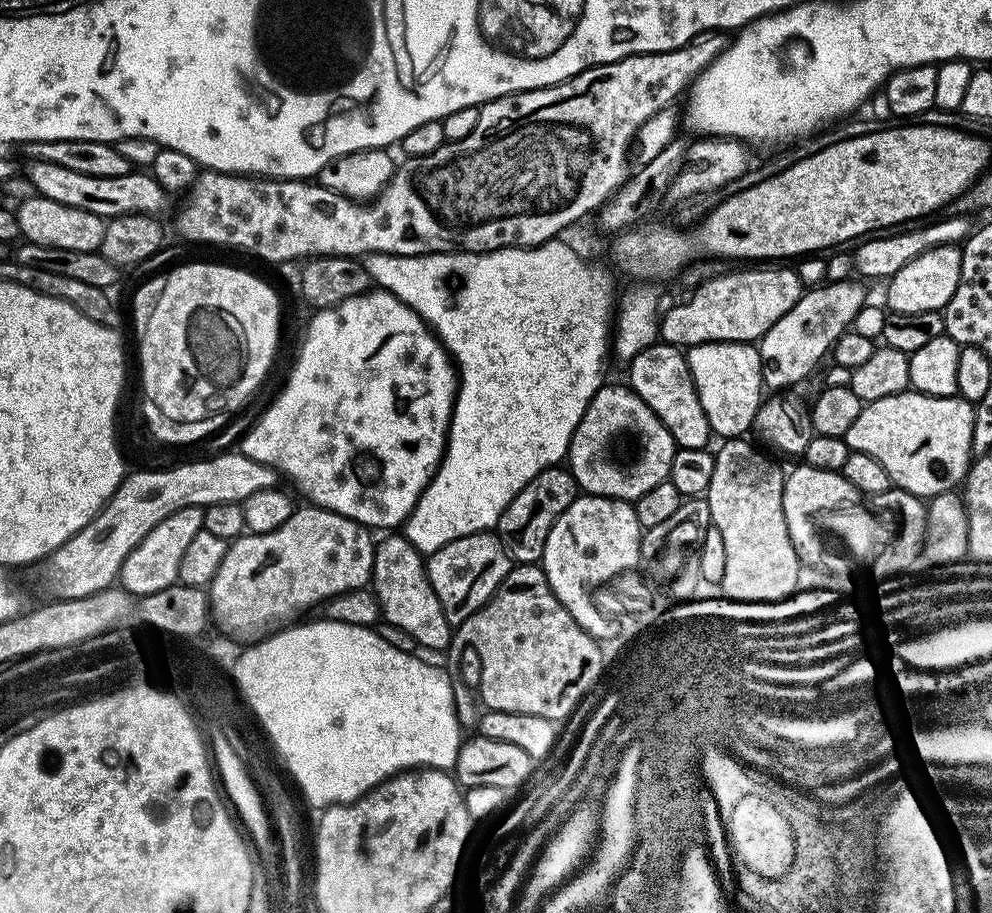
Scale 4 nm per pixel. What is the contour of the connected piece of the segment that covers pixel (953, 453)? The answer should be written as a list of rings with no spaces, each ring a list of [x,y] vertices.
[[[909,390],[867,401],[843,438],[849,452],[870,454],[882,462],[895,487],[931,498],[963,485],[974,459],[973,426],[973,405],[959,395],[928,396]]]

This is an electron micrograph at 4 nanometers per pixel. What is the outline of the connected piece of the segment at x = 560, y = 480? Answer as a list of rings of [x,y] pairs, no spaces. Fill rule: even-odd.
[[[557,466],[542,470],[506,506],[502,518],[498,518],[494,532],[500,537],[502,546],[507,550],[516,564],[540,564],[546,550],[546,538],[554,522],[575,502],[578,485],[567,467]]]

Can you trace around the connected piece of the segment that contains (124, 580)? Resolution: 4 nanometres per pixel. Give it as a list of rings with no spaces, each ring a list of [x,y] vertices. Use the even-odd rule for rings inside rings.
[[[183,508],[170,518],[162,518],[146,538],[133,552],[126,558],[126,562],[120,568],[118,577],[119,587],[123,588],[129,596],[139,598],[149,596],[158,590],[166,590],[166,586],[177,583],[178,565],[182,563],[182,553],[186,550],[186,545],[193,540],[194,534],[198,534],[204,528],[203,508]]]

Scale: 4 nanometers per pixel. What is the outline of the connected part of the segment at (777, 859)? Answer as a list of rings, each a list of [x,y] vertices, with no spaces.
[[[741,796],[739,803],[735,803],[735,807],[726,812],[726,818],[728,821],[725,822],[724,828],[728,831],[728,844],[732,847],[732,852],[737,856],[740,861],[738,861],[739,867],[748,868],[750,871],[753,871],[754,874],[761,875],[762,878],[766,879],[778,879],[780,876],[784,876],[788,870],[790,870],[791,863],[794,861],[795,854],[795,838],[794,834],[791,832],[790,824],[786,822],[776,807],[771,806],[770,802],[766,802],[766,798],[763,796]]]

